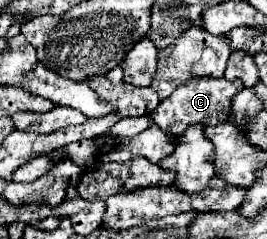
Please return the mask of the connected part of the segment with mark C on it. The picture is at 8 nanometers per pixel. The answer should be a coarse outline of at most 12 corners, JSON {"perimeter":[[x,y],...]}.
{"perimeter":[[193,77],[153,121],[171,135],[227,121],[243,81]]}

